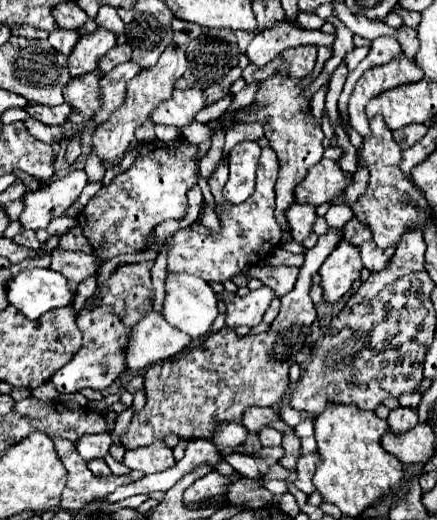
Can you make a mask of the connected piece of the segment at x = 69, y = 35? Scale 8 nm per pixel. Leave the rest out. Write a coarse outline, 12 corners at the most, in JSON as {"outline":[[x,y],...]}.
{"outline":[[55,30],[49,34],[49,44],[71,54],[79,40],[77,32]]}

